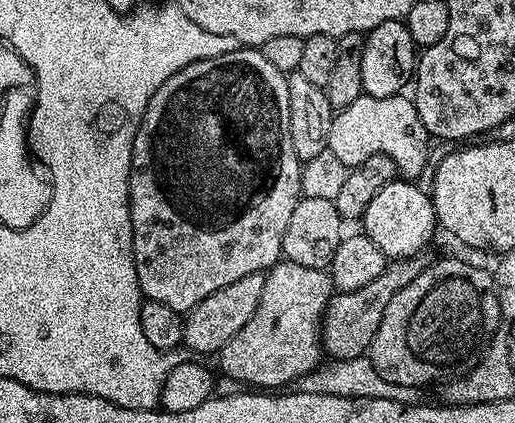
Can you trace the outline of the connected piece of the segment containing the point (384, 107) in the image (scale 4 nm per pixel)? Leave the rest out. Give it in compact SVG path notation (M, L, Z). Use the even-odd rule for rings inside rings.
M366 95L358 97L349 107L338 110L331 118L327 148L347 166L365 163L371 155L389 155L393 159L398 176L417 179L429 164L432 138L417 115L417 107L410 96L400 95L377 99Z

